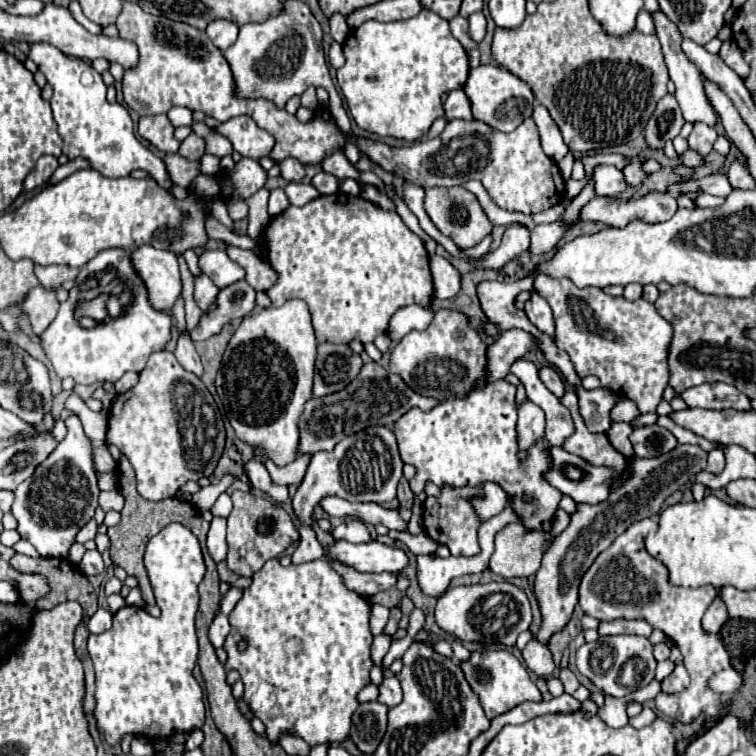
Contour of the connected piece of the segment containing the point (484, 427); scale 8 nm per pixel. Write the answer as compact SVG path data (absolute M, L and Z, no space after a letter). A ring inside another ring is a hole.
M505 380L489 382L485 390L475 390L469 398L441 402L429 412L411 408L393 428L401 460L417 466L417 474L409 482L411 490L423 492L427 480L437 486L475 486L493 480L511 496L511 504L527 528L549 532L549 520L561 500L561 492L541 478L541 474L549 470L551 458L547 446L539 442L529 450L527 460L517 460L515 422L515 386Z

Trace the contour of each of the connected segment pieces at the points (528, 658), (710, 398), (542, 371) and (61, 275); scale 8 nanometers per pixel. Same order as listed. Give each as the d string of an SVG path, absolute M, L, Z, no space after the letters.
M531 640L531 642L523 648L523 660L525 660L525 664L527 664L535 674L539 674L539 676L543 676L543 678L549 678L551 672L555 670L551 652L547 650L547 646L539 644L537 640Z
M715 382L715 384L701 384L687 388L681 392L681 398L689 408L705 408L705 410L751 410L749 398L741 394L731 384Z
M541 366L541 368L539 368L539 378L541 378L541 382L543 382L555 396L561 396L561 394L565 392L565 384L563 384L563 380L561 380L561 376L557 374L555 368L551 368L551 366Z
M35 266L35 276L45 288L59 288L65 280L75 280L79 268L71 266Z

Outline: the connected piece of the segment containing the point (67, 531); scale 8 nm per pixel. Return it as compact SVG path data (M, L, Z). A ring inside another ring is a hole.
M77 416L65 418L67 436L57 444L49 458L39 464L17 490L11 514L17 520L17 532L29 540L43 558L67 558L75 534L93 518L97 508L97 478L91 460L91 444Z

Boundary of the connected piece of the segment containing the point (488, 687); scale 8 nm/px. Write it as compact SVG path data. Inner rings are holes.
M481 650L481 652L473 652L469 662L461 664L461 670L465 672L465 678L469 682L469 686L473 688L473 692L479 696L481 706L485 710L485 716L489 720L493 720L495 716L515 708L521 702L541 702L541 692L535 686L535 682L529 678L527 668L507 650Z

